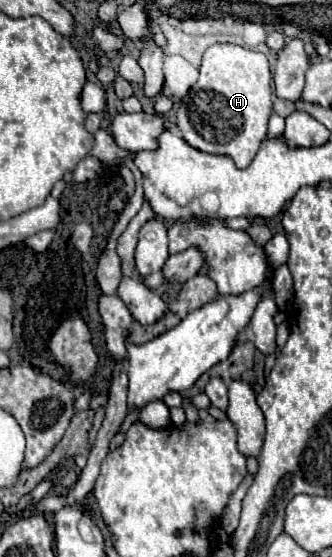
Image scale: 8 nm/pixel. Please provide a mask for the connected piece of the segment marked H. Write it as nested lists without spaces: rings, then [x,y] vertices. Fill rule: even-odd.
[[[213,44],[203,56],[195,88],[177,106],[177,126],[193,148],[229,154],[239,168],[247,168],[267,136],[271,106],[271,72],[265,54],[237,44]]]

